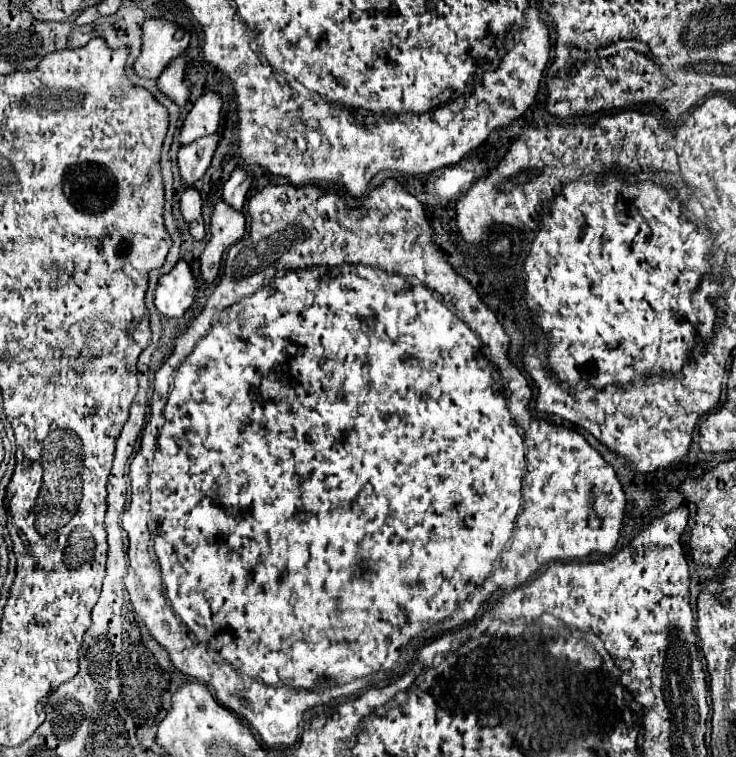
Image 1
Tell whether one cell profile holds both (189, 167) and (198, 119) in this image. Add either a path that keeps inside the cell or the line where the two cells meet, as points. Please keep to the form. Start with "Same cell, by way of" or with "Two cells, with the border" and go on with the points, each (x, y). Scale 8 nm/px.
Two cells, with the border (182, 145), (191, 145), (195, 140), (198, 140), (203, 136), (210, 136), (217, 133)

